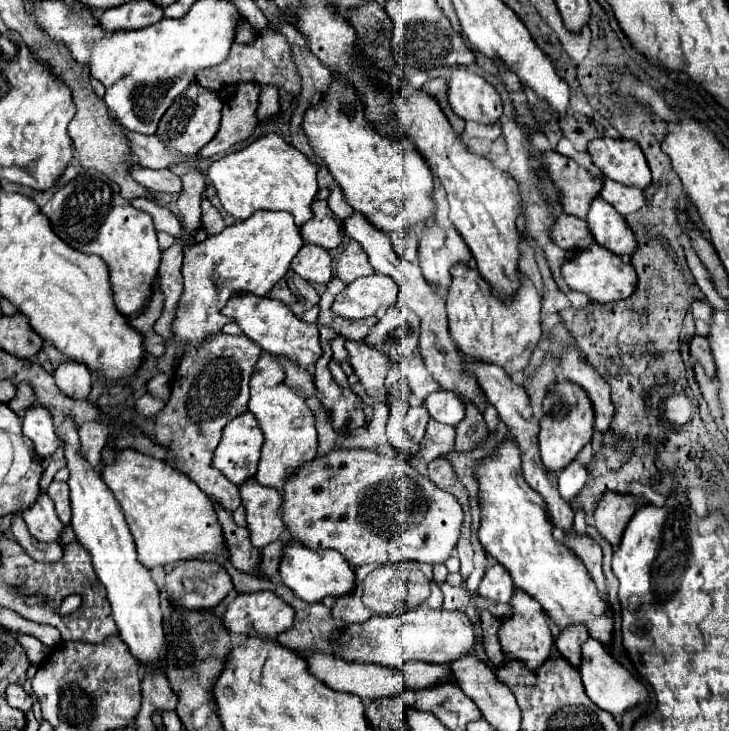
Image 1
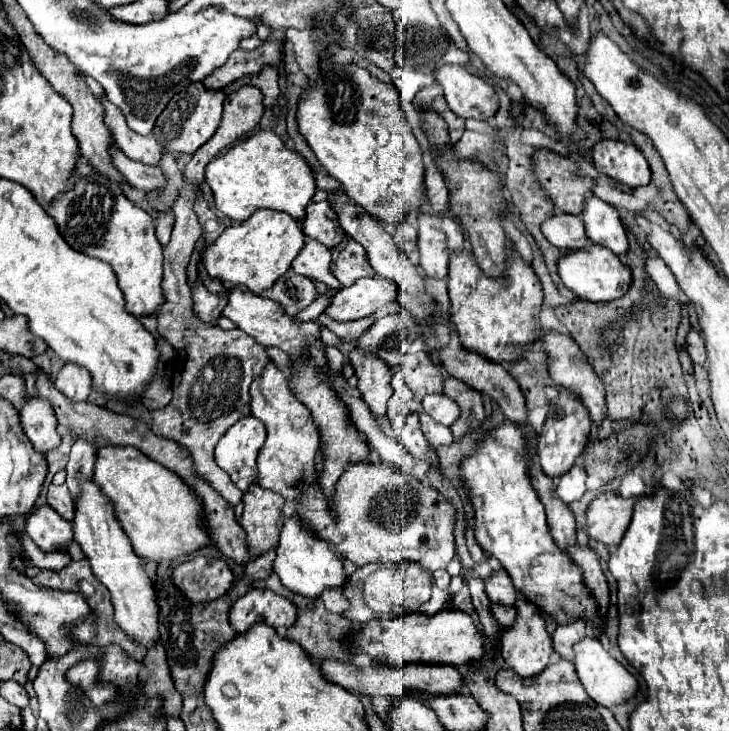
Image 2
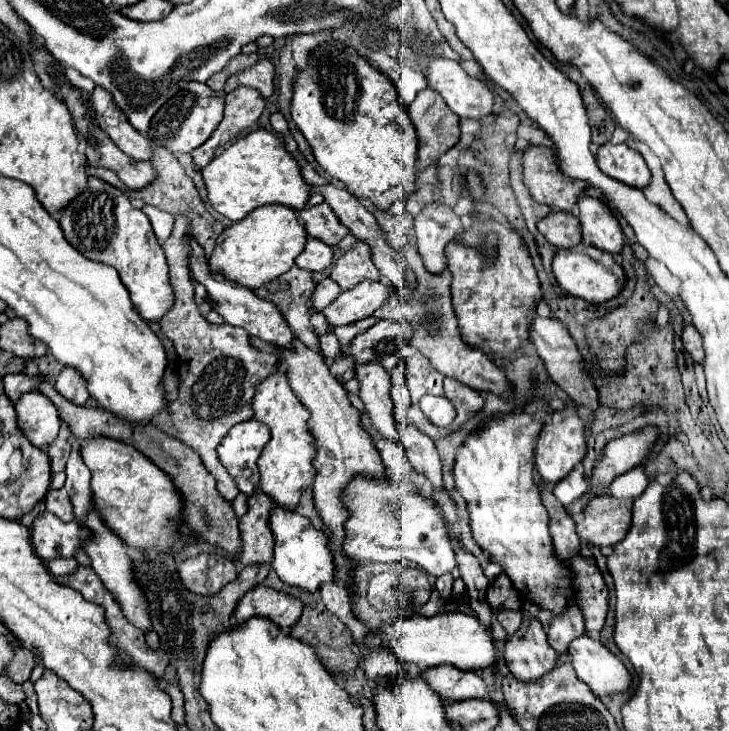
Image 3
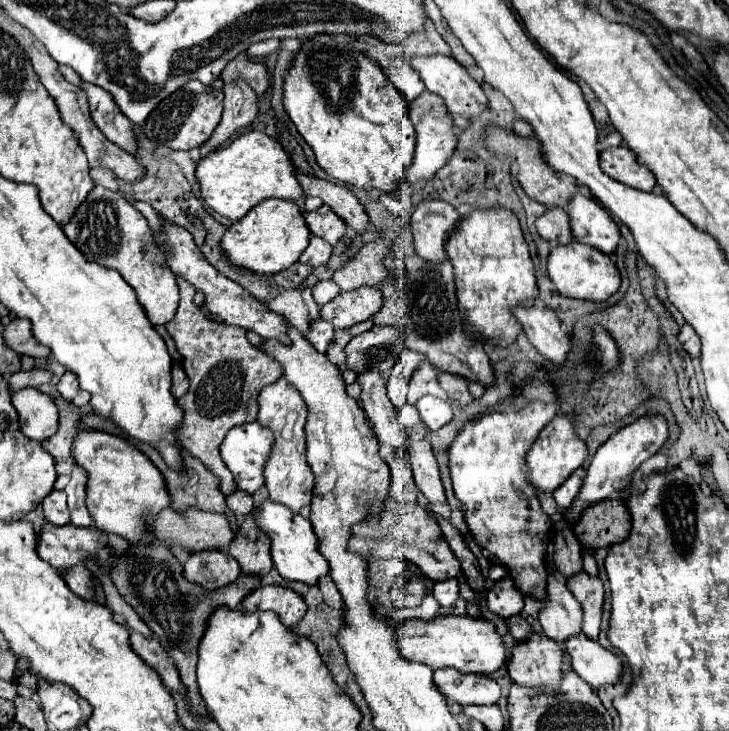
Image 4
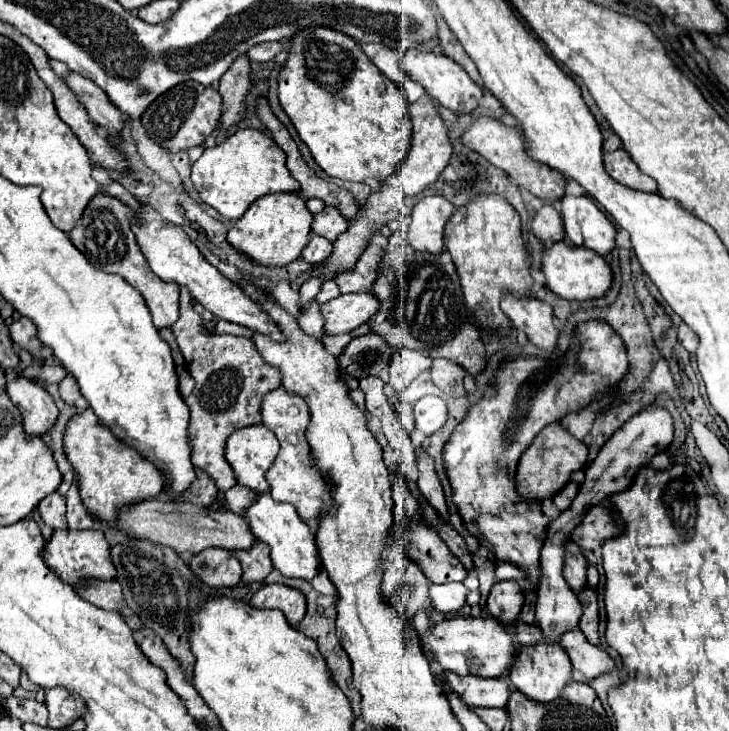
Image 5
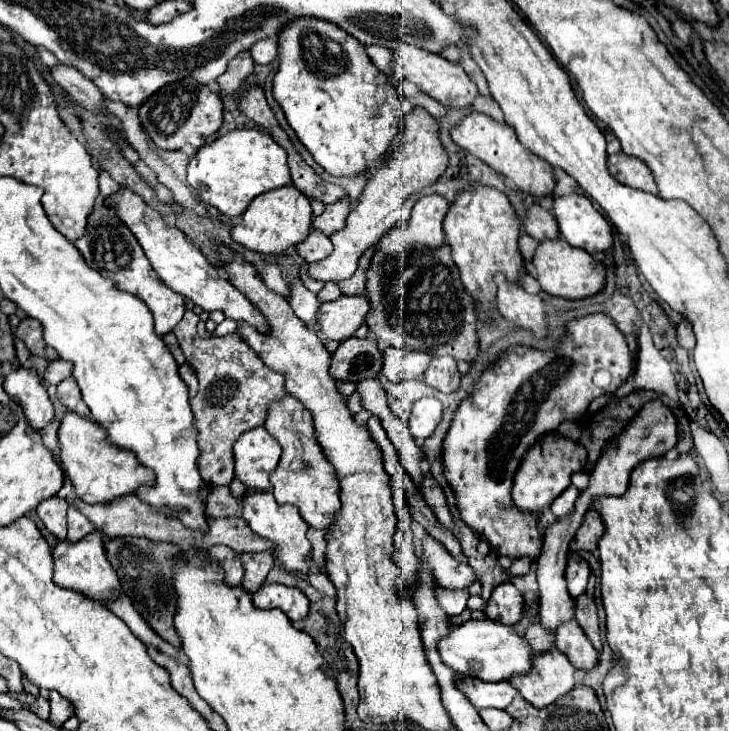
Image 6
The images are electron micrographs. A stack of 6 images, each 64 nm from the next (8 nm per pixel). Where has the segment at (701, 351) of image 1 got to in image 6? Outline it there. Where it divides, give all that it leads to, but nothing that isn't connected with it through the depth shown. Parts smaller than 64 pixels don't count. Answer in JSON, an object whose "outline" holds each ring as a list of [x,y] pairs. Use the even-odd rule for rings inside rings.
{"outline":[[[682,318],[682,322],[678,324],[678,344],[682,346],[682,348],[686,348],[688,352],[692,352],[694,350],[694,344],[696,344],[696,338],[694,338],[694,332],[692,332],[692,324],[690,324],[690,320],[686,320],[686,318]]]}

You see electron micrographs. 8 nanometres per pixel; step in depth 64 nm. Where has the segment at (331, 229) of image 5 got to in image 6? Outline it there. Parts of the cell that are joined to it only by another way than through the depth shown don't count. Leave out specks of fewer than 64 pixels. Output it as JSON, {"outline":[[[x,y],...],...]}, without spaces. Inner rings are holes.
{"outline":[[[342,198],[338,202],[326,204],[324,212],[312,220],[312,226],[318,228],[320,232],[324,232],[326,236],[330,236],[332,232],[336,232],[344,226],[348,212],[350,212],[350,198]]]}

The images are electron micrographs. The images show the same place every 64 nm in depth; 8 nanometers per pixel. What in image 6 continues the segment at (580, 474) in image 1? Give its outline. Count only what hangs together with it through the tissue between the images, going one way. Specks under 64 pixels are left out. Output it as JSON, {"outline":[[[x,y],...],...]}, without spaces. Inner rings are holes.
{"outline":[[[576,486],[566,488],[566,490],[552,502],[552,506],[550,506],[552,514],[554,514],[556,518],[564,518],[564,516],[568,516],[568,514],[574,510],[574,502],[576,502],[578,494],[580,494],[580,492],[578,492]]]}

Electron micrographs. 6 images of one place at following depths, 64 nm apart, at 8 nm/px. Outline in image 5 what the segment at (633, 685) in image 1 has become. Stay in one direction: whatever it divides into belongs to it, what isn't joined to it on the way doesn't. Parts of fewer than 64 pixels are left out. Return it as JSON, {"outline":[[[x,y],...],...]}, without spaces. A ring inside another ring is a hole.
{"outline":[[[580,628],[566,630],[560,636],[560,646],[566,650],[574,670],[580,672],[584,680],[592,680],[614,666],[614,662],[606,652],[602,652],[598,646],[592,646],[588,640],[584,640]]]}

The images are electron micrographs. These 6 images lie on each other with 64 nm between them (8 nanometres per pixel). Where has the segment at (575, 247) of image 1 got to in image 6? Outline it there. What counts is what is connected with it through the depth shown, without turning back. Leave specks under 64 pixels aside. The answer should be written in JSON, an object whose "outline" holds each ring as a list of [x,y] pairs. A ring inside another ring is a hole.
{"outline":[[[538,204],[526,208],[522,228],[528,236],[532,236],[536,240],[546,240],[546,238],[552,240],[552,238],[558,238],[558,234],[560,234],[560,232],[556,232],[556,220],[552,220],[552,214]]]}

